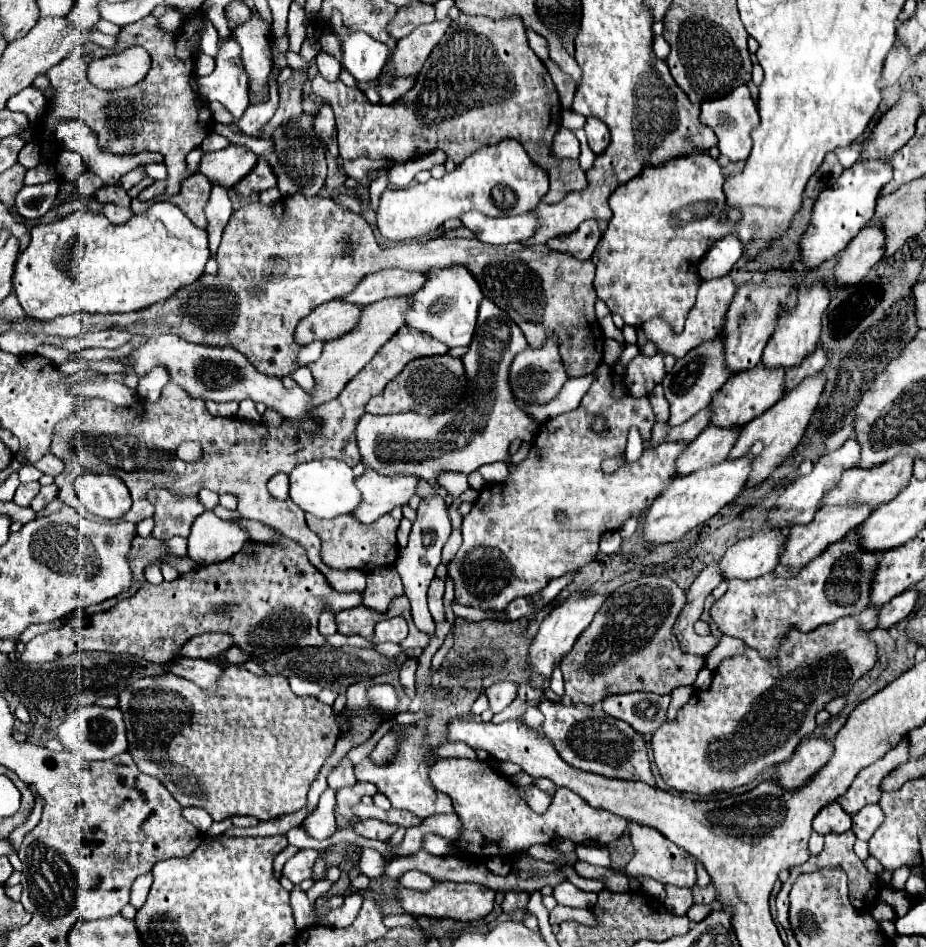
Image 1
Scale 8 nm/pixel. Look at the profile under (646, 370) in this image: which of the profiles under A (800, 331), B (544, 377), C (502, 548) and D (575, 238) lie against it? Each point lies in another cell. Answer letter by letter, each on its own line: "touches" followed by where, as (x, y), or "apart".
A: apart
B: apart
C: touches (637, 397)
D: apart

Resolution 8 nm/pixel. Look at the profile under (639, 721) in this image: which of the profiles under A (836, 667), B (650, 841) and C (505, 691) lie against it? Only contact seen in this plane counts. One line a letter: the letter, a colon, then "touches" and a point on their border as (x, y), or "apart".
A: touches (659, 727)
B: apart
C: apart

